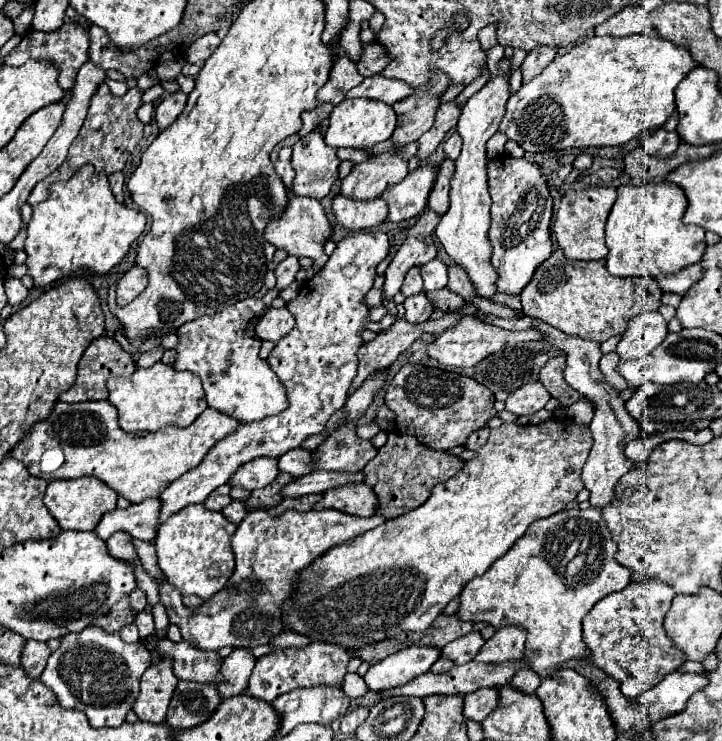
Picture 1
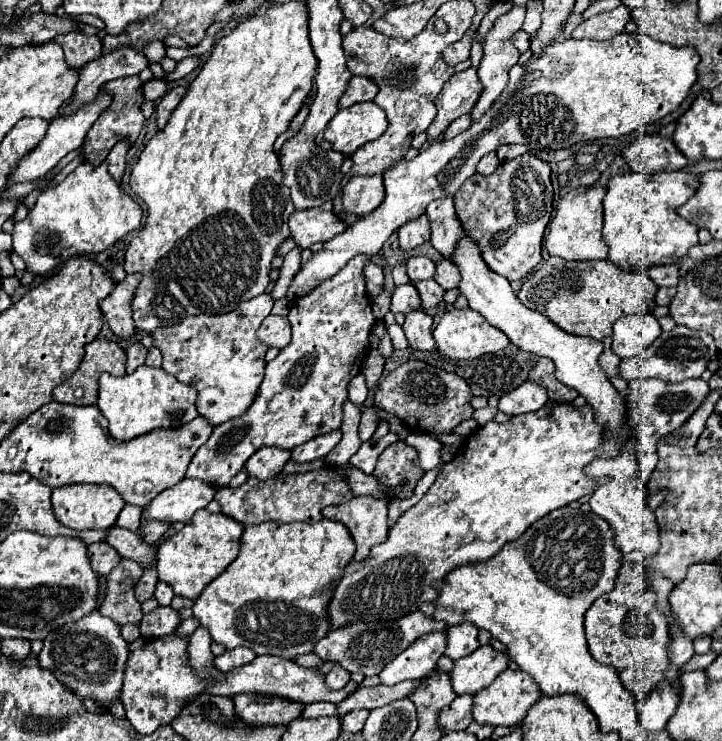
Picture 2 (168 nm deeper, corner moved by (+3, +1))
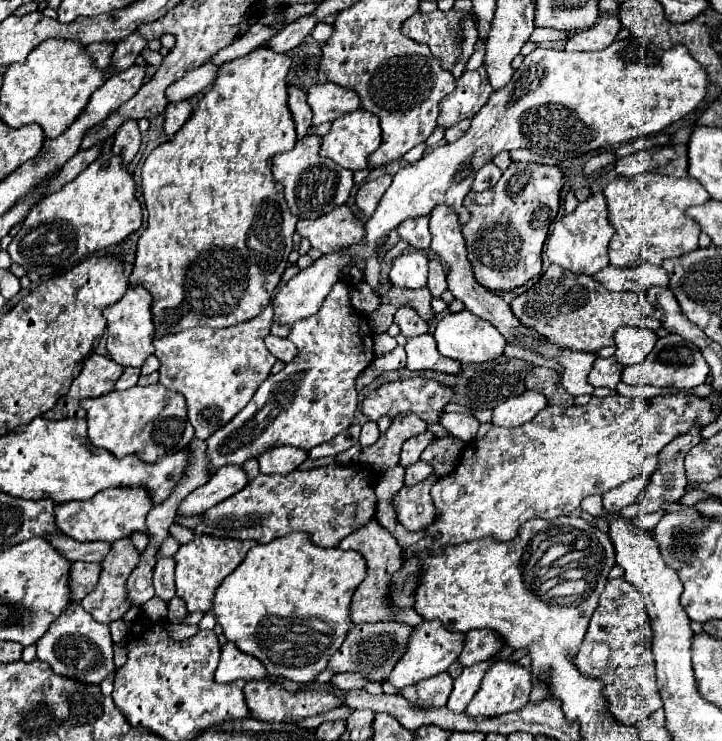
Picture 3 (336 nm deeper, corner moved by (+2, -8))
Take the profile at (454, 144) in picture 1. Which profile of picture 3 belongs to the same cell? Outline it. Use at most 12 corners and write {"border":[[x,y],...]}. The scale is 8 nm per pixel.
{"border":[[470,120],[450,126],[444,138],[448,142],[458,140],[470,128]]}

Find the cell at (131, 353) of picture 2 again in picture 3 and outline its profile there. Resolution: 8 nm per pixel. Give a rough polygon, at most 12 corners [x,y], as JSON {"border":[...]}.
{"border":[[126,368],[114,390],[136,386],[140,368]]}

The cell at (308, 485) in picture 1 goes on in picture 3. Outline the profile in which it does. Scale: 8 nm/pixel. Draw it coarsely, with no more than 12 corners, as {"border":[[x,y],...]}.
{"border":[[436,474],[404,486],[392,508],[404,528],[418,532],[436,518],[430,488]]}

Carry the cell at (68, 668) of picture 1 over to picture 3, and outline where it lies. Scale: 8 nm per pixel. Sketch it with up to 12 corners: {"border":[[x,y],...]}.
{"border":[[72,604],[36,642],[38,660],[100,684],[116,672],[112,636]]}

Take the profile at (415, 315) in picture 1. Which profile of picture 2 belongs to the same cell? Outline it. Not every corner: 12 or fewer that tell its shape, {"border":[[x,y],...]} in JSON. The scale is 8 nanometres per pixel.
{"border":[[425,311],[405,317],[403,331],[411,349],[437,351],[433,317]]}

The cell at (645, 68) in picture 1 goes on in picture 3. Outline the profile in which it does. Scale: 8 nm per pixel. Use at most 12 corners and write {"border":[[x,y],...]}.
{"border":[[686,46],[536,48],[460,140],[406,164],[360,244],[274,296],[316,314],[342,270],[502,150],[568,160],[652,136],[706,96]]}

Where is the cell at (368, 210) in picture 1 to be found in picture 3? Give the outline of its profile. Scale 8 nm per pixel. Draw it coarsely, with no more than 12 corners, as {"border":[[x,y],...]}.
{"border":[[384,174],[368,180],[356,194],[356,206],[366,218],[374,214],[392,182]]}

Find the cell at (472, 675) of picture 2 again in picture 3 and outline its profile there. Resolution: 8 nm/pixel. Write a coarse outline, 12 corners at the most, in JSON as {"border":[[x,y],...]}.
{"border":[[496,660],[478,662],[454,680],[448,700],[452,712],[464,712],[484,674]]}

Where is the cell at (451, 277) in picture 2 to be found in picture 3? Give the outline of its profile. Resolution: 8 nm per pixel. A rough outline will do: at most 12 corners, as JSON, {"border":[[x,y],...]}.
{"border":[[430,260],[428,288],[434,298],[446,290],[446,274],[438,260]]}

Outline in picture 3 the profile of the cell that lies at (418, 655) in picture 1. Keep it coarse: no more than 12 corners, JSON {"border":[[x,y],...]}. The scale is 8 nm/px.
{"border":[[440,620],[414,626],[388,682],[396,690],[446,672],[464,634]]}

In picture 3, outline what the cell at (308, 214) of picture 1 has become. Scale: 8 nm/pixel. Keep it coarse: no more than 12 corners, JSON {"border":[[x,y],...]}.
{"border":[[348,206],[296,232],[328,254],[362,240],[364,226]]}

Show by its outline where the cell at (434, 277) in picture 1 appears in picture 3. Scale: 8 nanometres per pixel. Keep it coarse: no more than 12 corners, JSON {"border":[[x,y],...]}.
{"border":[[420,250],[398,256],[390,280],[400,288],[427,285],[428,256]]}

